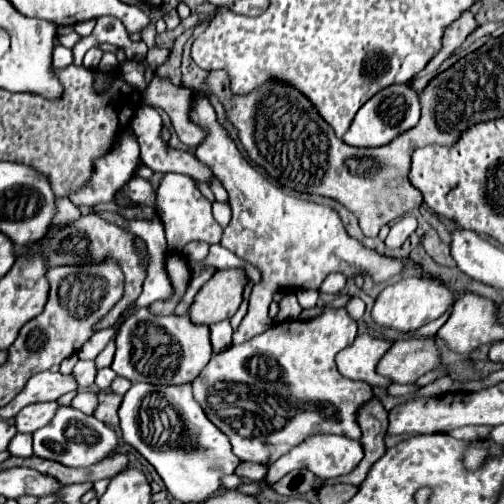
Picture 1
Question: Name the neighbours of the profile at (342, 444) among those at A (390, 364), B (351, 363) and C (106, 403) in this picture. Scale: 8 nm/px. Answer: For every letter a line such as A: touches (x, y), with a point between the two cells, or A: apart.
A: apart
B: apart
C: apart

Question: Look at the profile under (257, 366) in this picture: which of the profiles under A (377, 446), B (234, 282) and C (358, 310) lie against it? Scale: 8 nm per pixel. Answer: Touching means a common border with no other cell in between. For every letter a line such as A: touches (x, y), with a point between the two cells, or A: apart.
A: touches (357, 419)
B: apart
C: touches (349, 314)

